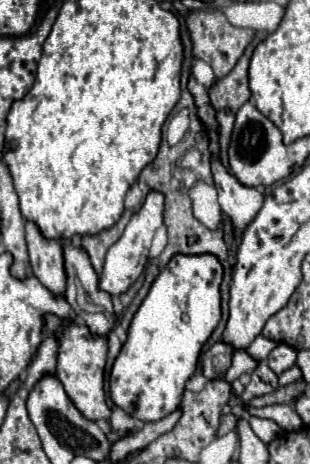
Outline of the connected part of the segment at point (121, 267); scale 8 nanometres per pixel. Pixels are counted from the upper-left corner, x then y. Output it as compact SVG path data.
M150 190L146 194L144 204L140 206L138 212L134 212L134 216L130 218L126 230L122 232L120 240L116 244L110 246L108 254L106 254L106 264L104 264L104 272L100 276L100 288L112 296L124 294L142 274L146 262L148 262L148 252L150 252L150 244L152 244L152 236L156 232L156 228L160 228L164 224L164 194L158 190Z

